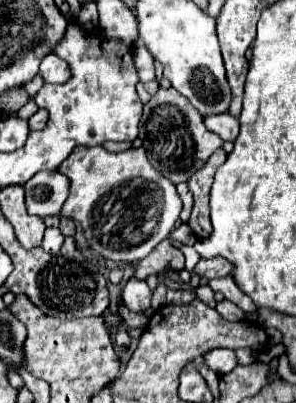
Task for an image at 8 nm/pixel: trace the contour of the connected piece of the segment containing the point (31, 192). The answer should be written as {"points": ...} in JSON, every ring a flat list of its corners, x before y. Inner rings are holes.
{"points":[[39,171,25,183,27,211,37,217,59,215,69,195,69,179,59,171]]}

